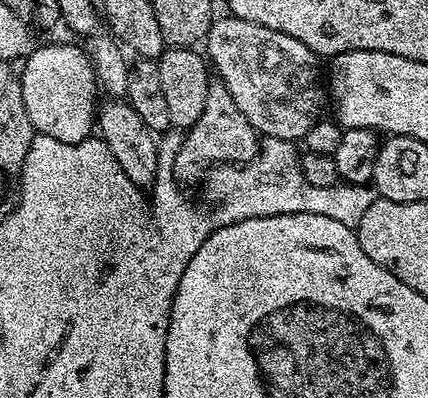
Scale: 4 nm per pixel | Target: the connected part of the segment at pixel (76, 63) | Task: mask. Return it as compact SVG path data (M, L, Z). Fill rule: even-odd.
M71 43L49 44L47 47L47 79L26 79L26 77L23 77L20 78L19 84L21 85L21 97L25 100L25 113L29 113L29 121L33 125L33 129L36 133L44 135L45 137L57 137L57 141L65 141L66 143L80 143L81 141L92 138L93 132L97 127L97 98L95 99L97 82L91 59L82 46L77 45L77 47L74 47Z

